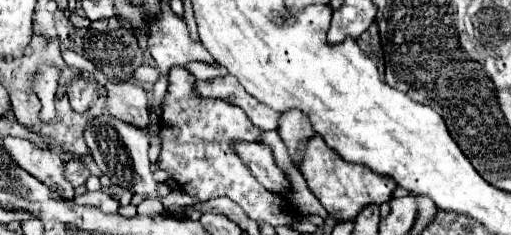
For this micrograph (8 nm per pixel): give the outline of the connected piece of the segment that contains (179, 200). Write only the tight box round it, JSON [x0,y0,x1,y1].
[159,189,200,207]

